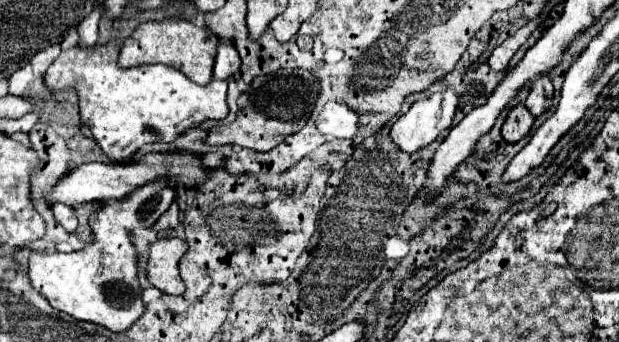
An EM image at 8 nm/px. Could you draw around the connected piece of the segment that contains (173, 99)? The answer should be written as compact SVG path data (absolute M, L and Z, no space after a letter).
M115 41L93 47L77 45L61 51L45 73L45 85L51 91L75 89L79 97L81 123L91 129L97 145L109 159L127 161L147 143L169 143L201 121L227 117L227 81L213 79L209 85L201 87L181 71L167 65L139 65L123 69L117 63L119 49L121 45Z

